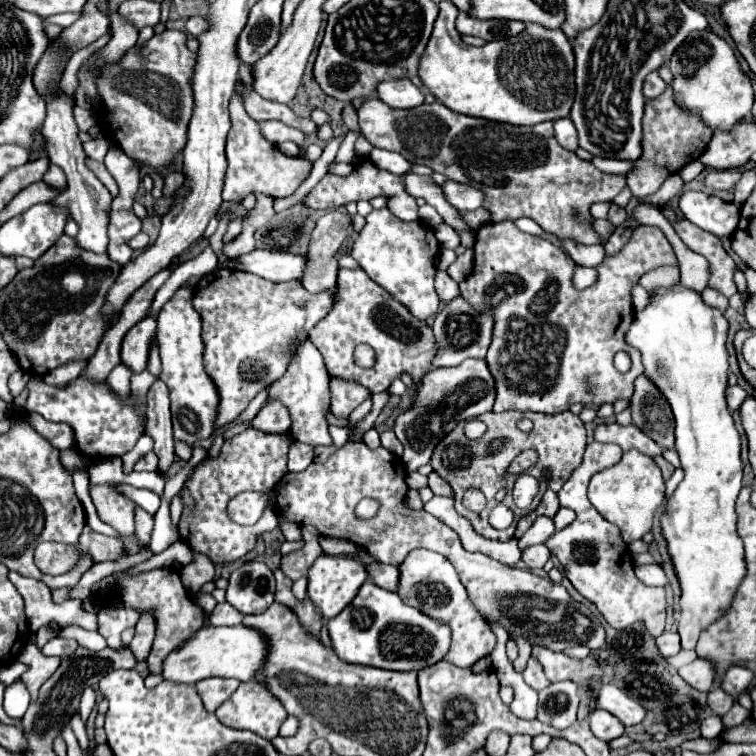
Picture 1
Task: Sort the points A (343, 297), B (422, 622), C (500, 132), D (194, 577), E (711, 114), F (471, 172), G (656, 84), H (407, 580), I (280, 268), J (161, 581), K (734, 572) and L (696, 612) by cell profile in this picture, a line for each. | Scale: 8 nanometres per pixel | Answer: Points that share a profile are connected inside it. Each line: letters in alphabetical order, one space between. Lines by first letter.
A
B
C F
D
E
G
H
I
J
K L

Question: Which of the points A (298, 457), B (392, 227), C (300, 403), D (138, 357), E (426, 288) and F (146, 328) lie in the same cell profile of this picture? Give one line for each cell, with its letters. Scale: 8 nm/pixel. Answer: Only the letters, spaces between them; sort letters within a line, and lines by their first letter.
A
B E
C
D F

